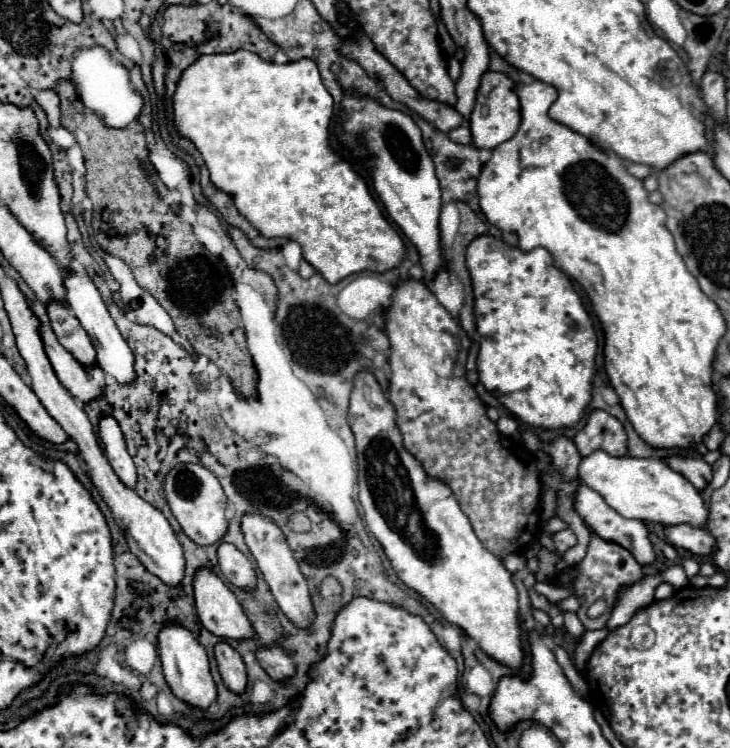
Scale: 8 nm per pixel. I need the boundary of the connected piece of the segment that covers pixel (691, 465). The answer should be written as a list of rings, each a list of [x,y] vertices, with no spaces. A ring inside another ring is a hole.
[[[671,456],[671,458],[667,458],[667,464],[669,464],[669,468],[683,474],[689,482],[693,482],[693,486],[697,486],[697,490],[705,490],[713,478],[713,468],[699,456],[689,456],[689,458]]]

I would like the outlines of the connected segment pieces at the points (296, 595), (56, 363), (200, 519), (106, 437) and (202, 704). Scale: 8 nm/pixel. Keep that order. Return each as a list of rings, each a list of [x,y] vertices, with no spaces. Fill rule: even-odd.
[[[243,514],[241,516],[241,532],[245,536],[245,544],[249,546],[253,558],[257,560],[257,566],[265,578],[265,582],[269,584],[279,608],[285,612],[285,616],[297,624],[297,626],[309,626],[313,620],[313,606],[311,606],[311,598],[309,598],[309,588],[307,588],[307,580],[303,578],[297,560],[293,558],[293,552],[285,540],[283,530],[275,524],[275,520],[271,520],[269,516],[263,514]]]
[[[39,300],[31,302],[29,308],[39,320],[39,334],[45,346],[45,354],[51,360],[51,366],[61,384],[81,402],[89,402],[101,396],[105,386],[105,372],[99,366],[81,366],[81,362],[77,362],[73,354],[69,354],[69,350],[57,342],[57,336],[53,334],[51,322],[47,318],[47,310]]]
[[[177,464],[169,470],[165,476],[165,496],[169,502],[169,508],[177,522],[181,524],[183,532],[197,544],[207,546],[215,544],[227,530],[225,520],[225,504],[227,498],[221,490],[219,480],[201,464]]]
[[[101,414],[99,416],[99,440],[105,446],[105,456],[107,456],[109,464],[113,466],[115,474],[127,486],[133,488],[135,482],[137,482],[135,464],[133,464],[133,458],[129,456],[125,434],[123,434],[119,422],[113,416],[109,416],[109,414]]]
[[[173,620],[163,622],[163,628],[157,634],[157,642],[159,642],[157,650],[159,650],[161,664],[163,664],[163,674],[165,674],[165,680],[171,688],[171,692],[177,698],[181,698],[197,708],[209,708],[217,698],[217,688],[215,688],[211,672],[209,672],[209,658],[207,658],[205,648],[197,642],[197,638],[185,626],[181,626]]]

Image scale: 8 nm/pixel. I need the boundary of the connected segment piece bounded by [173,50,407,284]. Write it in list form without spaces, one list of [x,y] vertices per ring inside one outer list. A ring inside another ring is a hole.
[[[237,50],[237,52],[231,52],[231,54],[201,56],[181,76],[181,80],[177,84],[177,92],[173,96],[173,110],[175,110],[175,126],[177,126],[179,134],[193,140],[193,144],[201,152],[201,156],[203,156],[203,160],[205,160],[205,164],[207,164],[207,168],[211,172],[211,182],[219,190],[225,190],[227,194],[231,194],[237,210],[241,210],[241,214],[245,214],[245,218],[249,218],[249,222],[253,222],[253,226],[257,226],[257,230],[261,230],[261,234],[265,234],[267,238],[283,236],[283,238],[299,242],[301,248],[303,248],[303,258],[329,284],[337,284],[339,280],[343,280],[343,278],[347,278],[351,274],[359,274],[359,272],[373,272],[373,274],[379,272],[381,274],[381,272],[387,272],[391,268],[401,266],[401,262],[405,260],[405,256],[407,256],[405,242],[401,240],[397,230],[389,224],[389,220],[383,216],[379,204],[375,202],[375,198],[369,192],[367,180],[355,170],[351,160],[341,160],[341,154],[337,150],[333,150],[333,146],[331,146],[329,128],[331,128],[331,118],[333,118],[333,96],[323,86],[319,68],[317,68],[317,64],[313,60],[303,58],[303,60],[297,60],[297,62],[275,64],[275,62],[267,62],[261,56],[257,56],[253,52],[247,52],[247,50]]]

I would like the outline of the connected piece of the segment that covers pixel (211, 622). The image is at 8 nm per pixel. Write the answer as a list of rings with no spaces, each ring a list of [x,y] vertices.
[[[199,568],[195,572],[193,578],[193,596],[195,596],[195,608],[197,608],[197,616],[201,620],[201,624],[213,632],[219,638],[251,638],[253,636],[253,628],[251,622],[245,618],[245,612],[239,604],[239,600],[235,598],[235,594],[225,586],[225,582],[209,568]]]

